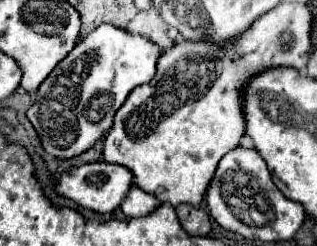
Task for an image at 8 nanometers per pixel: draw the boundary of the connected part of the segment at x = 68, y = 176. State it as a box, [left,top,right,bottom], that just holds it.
[57,161,133,213]

